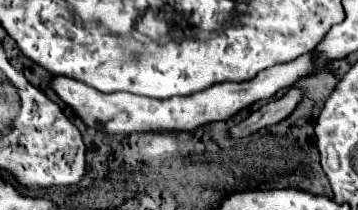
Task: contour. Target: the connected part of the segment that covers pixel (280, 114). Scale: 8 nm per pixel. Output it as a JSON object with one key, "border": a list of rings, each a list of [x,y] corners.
{"border":[[[292,86],[282,98],[270,100],[266,106],[262,106],[260,110],[252,112],[246,120],[242,120],[240,124],[236,124],[230,130],[230,134],[234,138],[242,138],[242,136],[248,136],[248,134],[260,130],[262,126],[276,124],[276,122],[284,120],[286,116],[292,114],[292,110],[298,106],[298,102],[302,100],[302,96],[304,96],[304,90],[298,88],[298,86]]]}

